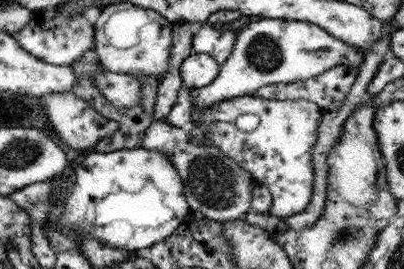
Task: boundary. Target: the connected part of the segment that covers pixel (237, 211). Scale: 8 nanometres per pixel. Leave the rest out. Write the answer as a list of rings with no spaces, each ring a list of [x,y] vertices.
[[[153,120],[145,130],[141,146],[160,151],[170,157],[173,167],[181,178],[182,190],[190,211],[198,211],[212,220],[234,220],[249,212],[254,181],[247,170],[212,145],[193,144],[189,141],[186,127],[178,128],[163,120]]]

